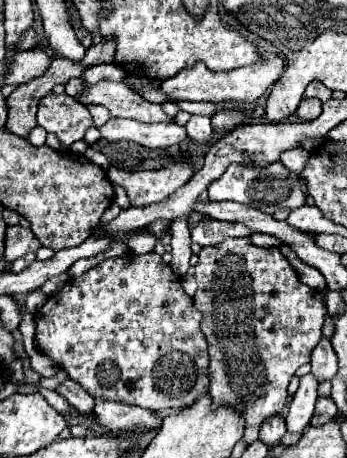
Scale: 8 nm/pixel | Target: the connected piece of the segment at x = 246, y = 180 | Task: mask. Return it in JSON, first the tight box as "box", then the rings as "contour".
{"box":[208,161,306,213],"contour":[[[280,161],[270,163],[270,167],[260,167],[260,169],[230,165],[220,179],[210,183],[208,195],[210,195],[210,201],[238,201],[262,213],[276,213],[280,209],[294,211],[306,203],[306,195],[300,187],[298,175],[292,175],[292,171],[288,171]]]}

